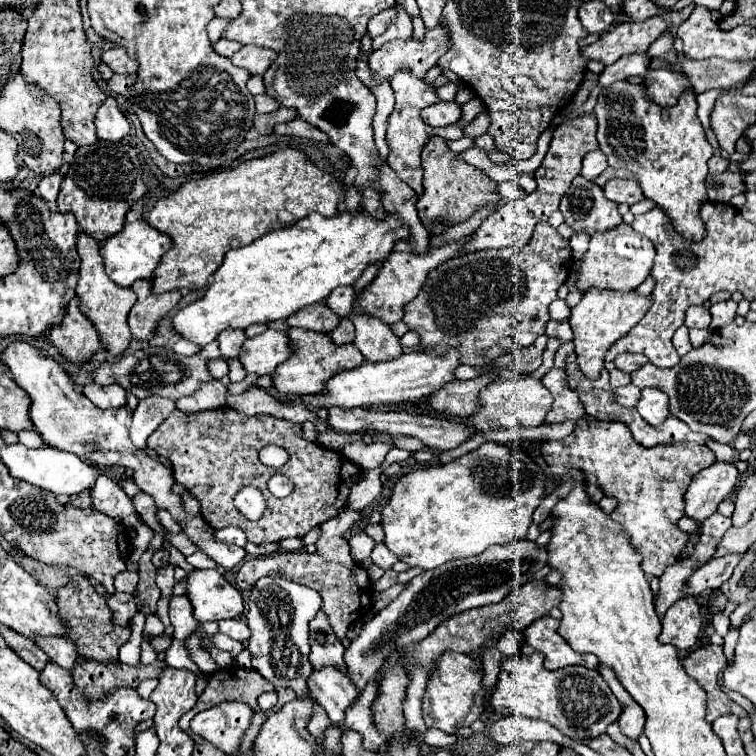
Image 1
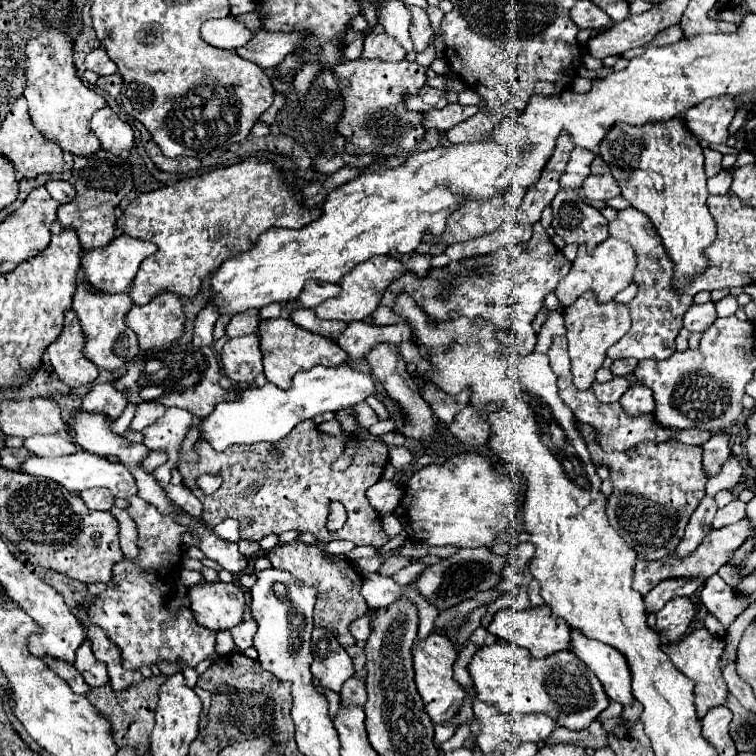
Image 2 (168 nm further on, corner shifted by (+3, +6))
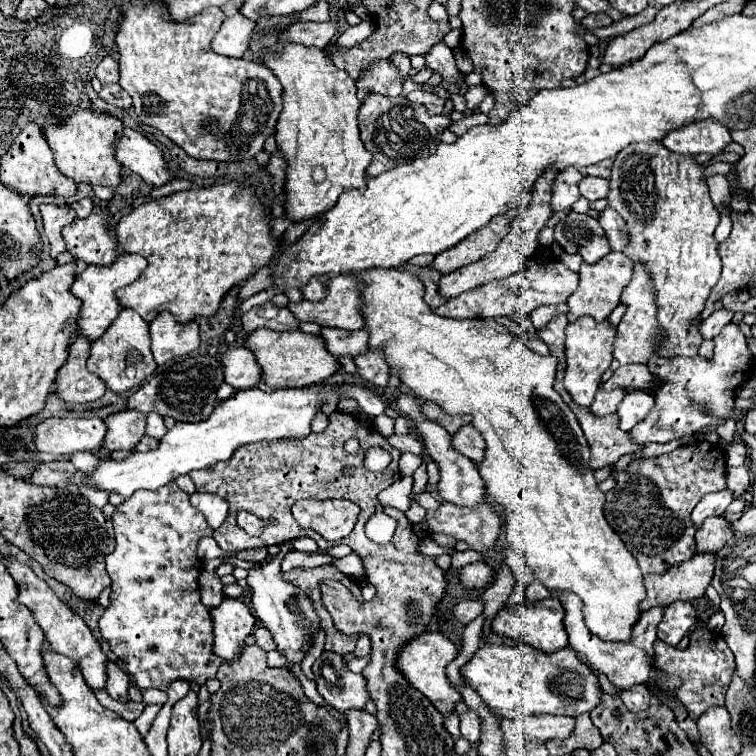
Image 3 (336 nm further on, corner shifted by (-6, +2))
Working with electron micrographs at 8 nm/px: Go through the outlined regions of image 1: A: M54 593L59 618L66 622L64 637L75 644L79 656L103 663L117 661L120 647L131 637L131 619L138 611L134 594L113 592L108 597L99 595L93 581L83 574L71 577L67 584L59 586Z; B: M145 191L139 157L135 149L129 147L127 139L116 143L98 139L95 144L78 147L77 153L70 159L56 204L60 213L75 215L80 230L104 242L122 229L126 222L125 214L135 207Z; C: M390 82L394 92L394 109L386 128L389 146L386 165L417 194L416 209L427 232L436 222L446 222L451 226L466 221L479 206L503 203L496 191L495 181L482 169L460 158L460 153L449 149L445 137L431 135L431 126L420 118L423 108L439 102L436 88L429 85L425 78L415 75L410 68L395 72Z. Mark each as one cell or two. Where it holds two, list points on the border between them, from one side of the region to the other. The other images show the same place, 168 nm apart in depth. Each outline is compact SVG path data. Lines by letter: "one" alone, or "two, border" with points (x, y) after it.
A: two, border (107, 597), (106, 602), (113, 619), (120, 625), (129, 625)
B: one
C: two, border (430, 134), (423, 144), (420, 153), (423, 172), (421, 180), (423, 192), (418, 196)

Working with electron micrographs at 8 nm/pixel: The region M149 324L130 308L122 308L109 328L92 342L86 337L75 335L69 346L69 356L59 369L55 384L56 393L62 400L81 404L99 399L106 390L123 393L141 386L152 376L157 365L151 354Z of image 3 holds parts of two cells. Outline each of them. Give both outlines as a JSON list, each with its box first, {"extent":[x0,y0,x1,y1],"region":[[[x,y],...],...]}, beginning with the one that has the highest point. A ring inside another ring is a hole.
[{"extent":[86,308,157,393],"region":[[[122,308],[109,328],[97,340],[90,342],[90,355],[86,361],[87,369],[105,381],[108,390],[123,393],[141,386],[152,376],[157,365],[151,354],[149,324],[130,308]]]},{"extent":[55,335,108,404],"region":[[[75,335],[69,346],[69,356],[59,369],[55,384],[56,393],[62,400],[81,404],[99,399],[108,390],[105,381],[87,369],[86,361],[90,355],[90,341]]]}]

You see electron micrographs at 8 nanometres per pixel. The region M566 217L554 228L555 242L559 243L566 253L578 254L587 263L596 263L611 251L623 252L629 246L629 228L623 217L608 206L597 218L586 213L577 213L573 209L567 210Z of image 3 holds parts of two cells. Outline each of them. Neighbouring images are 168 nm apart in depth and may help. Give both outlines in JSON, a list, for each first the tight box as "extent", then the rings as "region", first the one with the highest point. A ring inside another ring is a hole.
[{"extent":[598,206,629,252],"region":[[[608,206],[598,217],[601,228],[605,230],[610,249],[615,252],[623,252],[629,246],[629,228],[623,217]]]},{"extent":[554,208,612,264],"region":[[[571,208],[566,213],[566,217],[554,228],[554,241],[566,253],[578,254],[583,261],[592,264],[612,251],[597,218],[577,213]]]}]

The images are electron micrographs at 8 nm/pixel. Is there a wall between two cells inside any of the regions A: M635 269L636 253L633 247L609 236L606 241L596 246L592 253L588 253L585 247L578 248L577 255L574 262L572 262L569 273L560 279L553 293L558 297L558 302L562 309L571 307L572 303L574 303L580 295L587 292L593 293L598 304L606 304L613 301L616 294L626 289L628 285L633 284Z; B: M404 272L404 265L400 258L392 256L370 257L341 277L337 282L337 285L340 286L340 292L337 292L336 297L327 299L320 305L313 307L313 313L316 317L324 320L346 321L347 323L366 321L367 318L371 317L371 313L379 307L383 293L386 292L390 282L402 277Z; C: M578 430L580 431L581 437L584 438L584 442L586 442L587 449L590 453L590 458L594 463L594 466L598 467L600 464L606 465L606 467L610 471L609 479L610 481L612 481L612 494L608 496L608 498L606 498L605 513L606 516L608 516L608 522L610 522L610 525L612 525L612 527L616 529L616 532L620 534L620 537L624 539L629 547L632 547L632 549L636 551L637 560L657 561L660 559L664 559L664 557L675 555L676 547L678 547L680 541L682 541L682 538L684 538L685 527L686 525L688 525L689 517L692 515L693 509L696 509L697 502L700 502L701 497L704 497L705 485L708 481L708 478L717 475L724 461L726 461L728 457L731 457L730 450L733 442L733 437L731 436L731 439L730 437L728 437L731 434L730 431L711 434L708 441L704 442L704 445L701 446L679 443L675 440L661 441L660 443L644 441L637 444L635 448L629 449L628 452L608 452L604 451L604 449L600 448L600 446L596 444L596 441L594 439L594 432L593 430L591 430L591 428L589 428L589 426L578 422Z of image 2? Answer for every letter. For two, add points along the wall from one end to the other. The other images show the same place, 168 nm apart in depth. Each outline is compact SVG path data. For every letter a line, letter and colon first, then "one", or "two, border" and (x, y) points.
A: one
B: one
C: two, border (701, 445), (702, 468), (707, 478)

